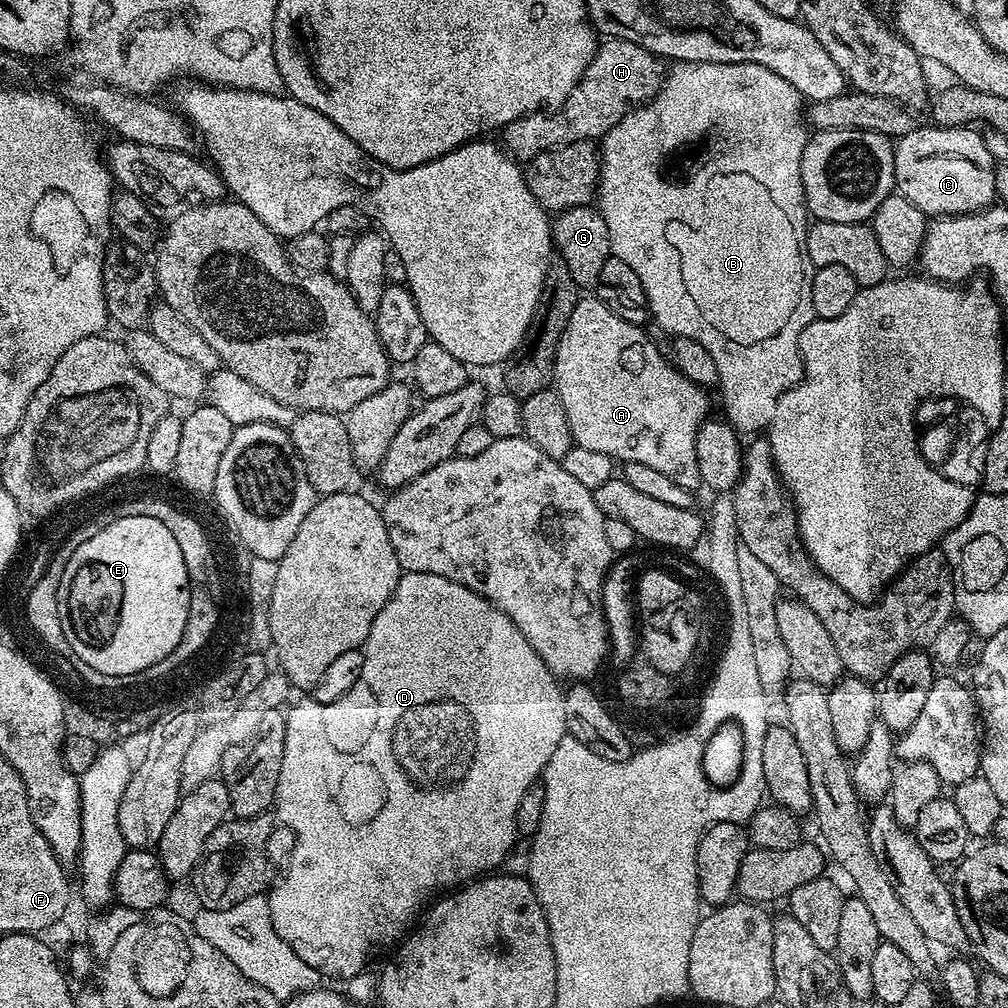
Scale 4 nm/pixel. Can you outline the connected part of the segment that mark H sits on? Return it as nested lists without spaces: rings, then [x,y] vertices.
[[[608,38],[597,47],[590,66],[561,107],[547,114],[523,116],[504,125],[503,147],[517,162],[533,160],[538,154],[579,140],[602,138],[627,112],[649,101],[662,87],[661,61],[629,40]]]

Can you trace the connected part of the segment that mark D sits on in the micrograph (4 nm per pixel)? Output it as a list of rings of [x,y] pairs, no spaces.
[[[404,572],[394,590],[394,594],[388,599],[386,606],[382,606],[378,618],[374,618],[374,622],[370,626],[368,639],[362,645],[363,652],[364,661],[360,664],[360,677],[349,686],[348,692],[342,693],[337,700],[332,700],[329,704],[319,704],[316,700],[300,700],[296,705],[293,703],[287,709],[286,746],[282,754],[282,774],[278,774],[274,816],[279,823],[281,820],[296,835],[296,845],[292,848],[292,857],[288,860],[288,869],[285,870],[284,877],[277,884],[275,881],[267,893],[270,918],[274,922],[274,930],[278,930],[278,934],[295,950],[298,958],[302,958],[302,962],[306,962],[317,974],[321,977],[333,976],[340,982],[347,982],[352,976],[365,971],[369,967],[368,955],[371,954],[372,948],[380,948],[383,944],[393,943],[392,945],[395,945],[409,931],[408,923],[412,919],[415,921],[441,894],[483,877],[485,874],[495,873],[503,865],[508,852],[518,839],[516,830],[518,802],[522,802],[522,794],[526,794],[526,790],[533,787],[541,779],[546,762],[550,762],[550,754],[554,754],[554,750],[558,750],[558,742],[562,742],[562,738],[568,731],[564,692],[562,688],[556,685],[559,684],[557,677],[553,676],[551,670],[546,666],[546,662],[542,662],[542,658],[538,658],[534,646],[530,646],[530,642],[526,642],[526,638],[520,633],[518,626],[514,626],[514,622],[510,622],[510,618],[505,612],[498,610],[486,598],[474,594],[474,590],[470,590],[458,582],[450,582],[450,578],[442,578],[438,574],[426,574],[425,572]]]

